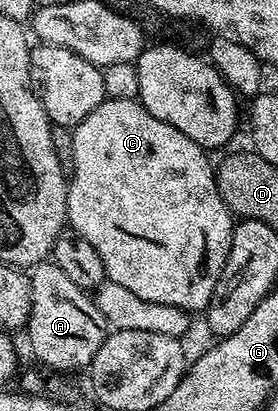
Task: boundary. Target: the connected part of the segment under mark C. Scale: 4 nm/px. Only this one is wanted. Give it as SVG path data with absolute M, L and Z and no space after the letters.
M104 98L89 114L76 124L71 136L71 164L69 160L69 183L67 186L67 224L85 238L85 242L93 245L93 250L97 250L97 255L101 257L101 262L105 262L105 274L108 281L117 286L125 286L132 294L137 294L137 298L145 298L145 302L161 302L165 306L177 306L183 308L188 314L202 313L217 286L217 278L229 258L231 249L231 229L233 227L233 217L231 211L225 206L225 202L219 193L219 187L215 181L215 168L213 160L209 157L208 149L197 146L193 138L185 138L177 126L169 126L169 122L161 122L161 118L153 118L149 110L138 100L109 100Z

